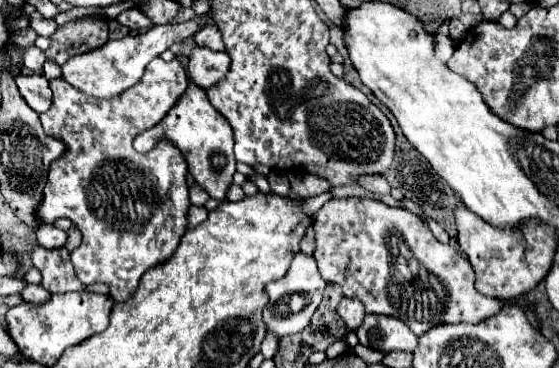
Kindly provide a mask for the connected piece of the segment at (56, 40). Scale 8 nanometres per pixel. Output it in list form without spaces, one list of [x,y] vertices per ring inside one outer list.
[[[69,22],[59,26],[49,40],[51,45],[45,51],[46,58],[61,66],[65,60],[69,60],[75,54],[83,54],[83,52],[95,50],[97,46],[103,46],[109,40],[107,24],[105,22]]]

